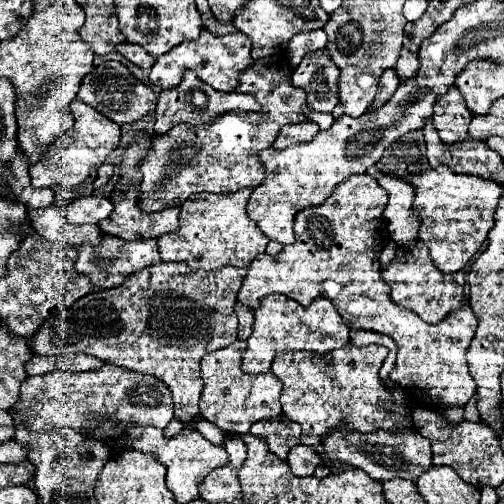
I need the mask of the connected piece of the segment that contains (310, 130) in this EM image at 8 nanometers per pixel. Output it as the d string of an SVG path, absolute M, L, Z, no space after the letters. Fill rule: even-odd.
M298 122L298 124L290 124L290 126L284 126L278 134L278 138L274 140L274 148L286 148L286 146L292 146L292 144L300 144L300 142L310 142L316 134L320 132L318 124L316 122Z

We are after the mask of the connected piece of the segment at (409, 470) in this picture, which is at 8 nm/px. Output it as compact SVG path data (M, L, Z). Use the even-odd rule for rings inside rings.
M338 430L322 442L322 452L324 458L348 464L352 468L360 468L378 482L386 482L392 478L416 482L432 466L430 442L426 442L424 436L418 436L418 432L406 432L406 436L390 436L390 432L372 432L362 436L360 432L346 434Z

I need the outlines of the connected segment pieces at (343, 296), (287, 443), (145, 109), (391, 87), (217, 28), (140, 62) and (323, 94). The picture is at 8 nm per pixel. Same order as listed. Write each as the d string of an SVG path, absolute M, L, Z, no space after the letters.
M370 174L362 176L350 176L344 180L330 200L322 204L322 208L306 208L298 212L294 232L296 232L296 242L288 244L282 248L280 254L268 256L260 254L250 266L248 266L248 276L242 284L242 290L238 294L238 302L250 304L252 308L258 306L258 300L268 294L284 294L292 300L296 300L302 306L310 306L316 298L328 298L346 326L350 330L372 330L390 336L396 346L398 346L398 358L396 366L390 372L390 380L398 382L402 388L406 388L420 404L432 406L432 408L444 408L444 406L464 406L476 392L474 378L468 372L466 364L466 350L474 338L476 332L476 314L472 312L470 304L466 302L458 310L450 312L446 320L438 324L426 324L416 312L410 312L406 308L396 306L390 300L390 288L384 282L380 274L380 252L386 244L386 224L384 224L384 208L388 204L388 192L378 184L378 180Z
M284 414L252 424L250 432L262 436L268 442L270 452L274 452L282 460L286 460L290 448L300 444L300 424L294 424Z
M102 62L100 66L96 66L82 82L78 96L86 104L96 108L100 114L104 114L106 118L110 118L112 122L116 122L120 126L138 122L142 116L146 116L150 110L154 110L156 100L158 100L158 96L148 86L144 86L140 80L136 80L130 74L130 70L120 62Z
M386 70L380 78L380 84L378 84L378 92L376 92L376 100L374 104L370 106L370 110L378 110L380 106L384 106L396 92L396 88L400 86L400 80L396 76L394 70Z
M210 12L204 14L202 24L204 24L206 30L210 30L210 32L214 32L214 34L230 34L230 32L236 32L236 28L234 28L232 24L222 24L222 22L214 20L214 16L212 16Z
M118 44L116 46L116 52L118 54L122 54L124 58L128 58L132 64L136 64L136 66L140 66L140 68L150 68L156 60L154 60L154 56L150 56L144 48L140 48L138 44Z
M326 50L306 54L300 68L292 74L292 86L302 88L306 92L306 102L312 110L332 112L338 104L338 70L322 68L322 60L328 56Z

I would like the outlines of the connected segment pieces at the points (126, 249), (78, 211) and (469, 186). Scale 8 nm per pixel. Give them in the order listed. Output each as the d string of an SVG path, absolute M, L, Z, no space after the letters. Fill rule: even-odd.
M102 232L102 242L100 244L84 242L84 244L78 246L78 258L74 262L74 270L78 274L88 276L90 284L92 284L92 292L94 290L98 292L98 290L108 290L108 288L120 286L136 270L142 270L142 268L152 266L156 262L160 262L160 256L158 256L158 244L156 244L154 238L124 242L124 240L118 240L116 236L110 236L110 234Z
M94 194L94 196L82 196L72 200L66 206L64 214L70 224L98 224L100 220L110 216L112 210L114 204L110 198L106 198L104 194Z
M428 168L408 180L414 190L414 212L422 218L420 240L428 246L430 258L442 274L454 274L466 268L482 250L494 224L494 214L502 196L502 186L480 176L462 176L450 168Z

